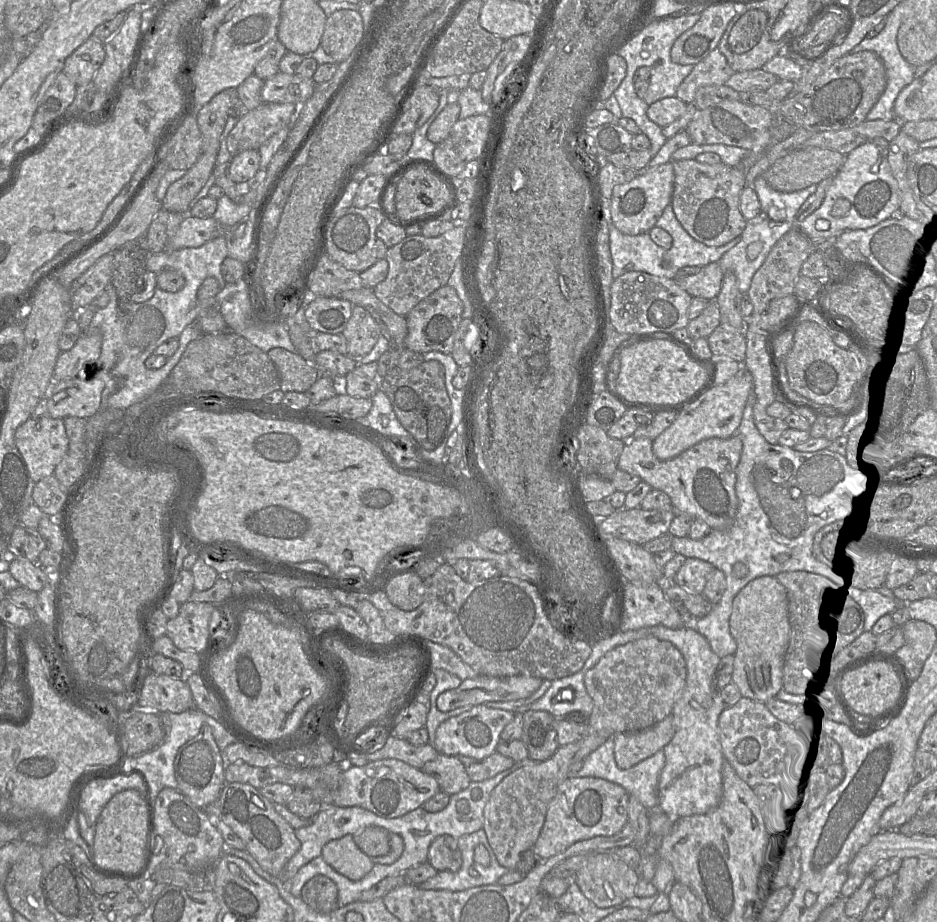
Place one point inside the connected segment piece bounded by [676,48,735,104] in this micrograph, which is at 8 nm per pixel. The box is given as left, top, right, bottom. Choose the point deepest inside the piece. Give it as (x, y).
(714, 70)

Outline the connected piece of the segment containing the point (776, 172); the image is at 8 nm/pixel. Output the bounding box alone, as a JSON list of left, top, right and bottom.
[762,147,844,193]

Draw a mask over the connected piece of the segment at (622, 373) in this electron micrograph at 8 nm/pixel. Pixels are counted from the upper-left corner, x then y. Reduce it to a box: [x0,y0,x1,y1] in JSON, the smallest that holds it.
[616,340,710,408]

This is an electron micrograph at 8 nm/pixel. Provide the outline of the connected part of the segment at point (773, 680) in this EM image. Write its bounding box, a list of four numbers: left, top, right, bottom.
[729,576,790,704]

